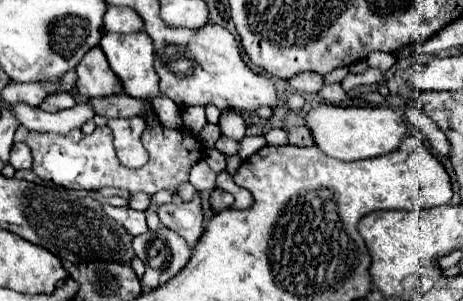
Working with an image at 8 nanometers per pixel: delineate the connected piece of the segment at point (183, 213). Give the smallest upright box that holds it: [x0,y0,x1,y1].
[157,192,203,246]

